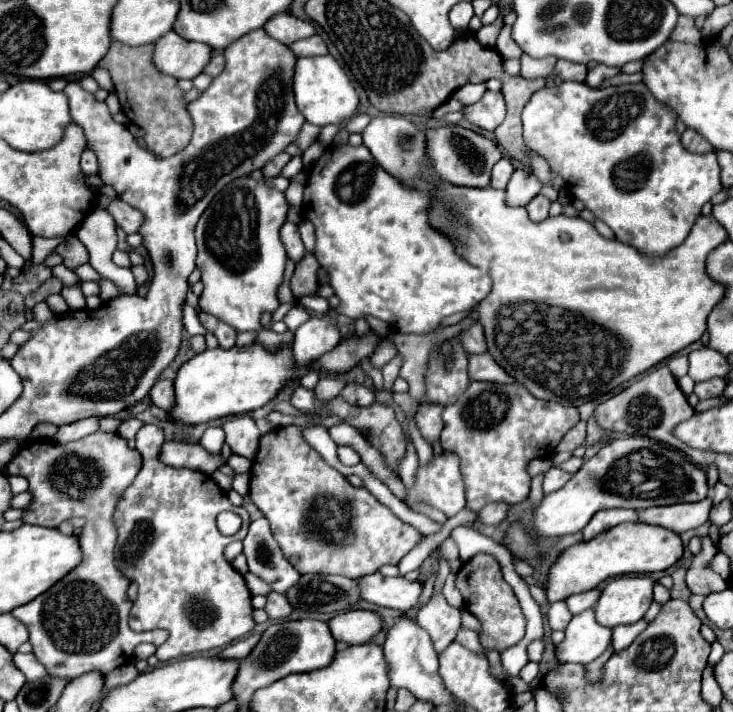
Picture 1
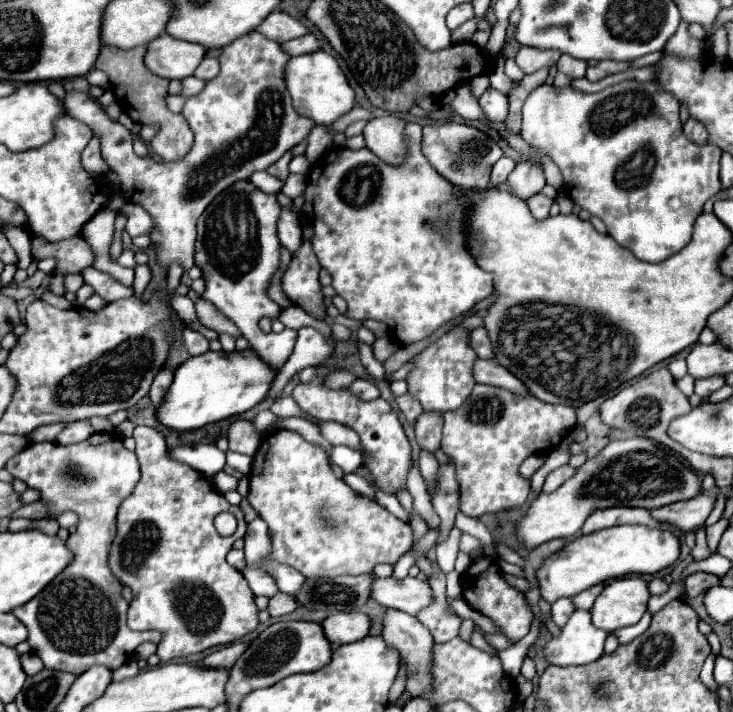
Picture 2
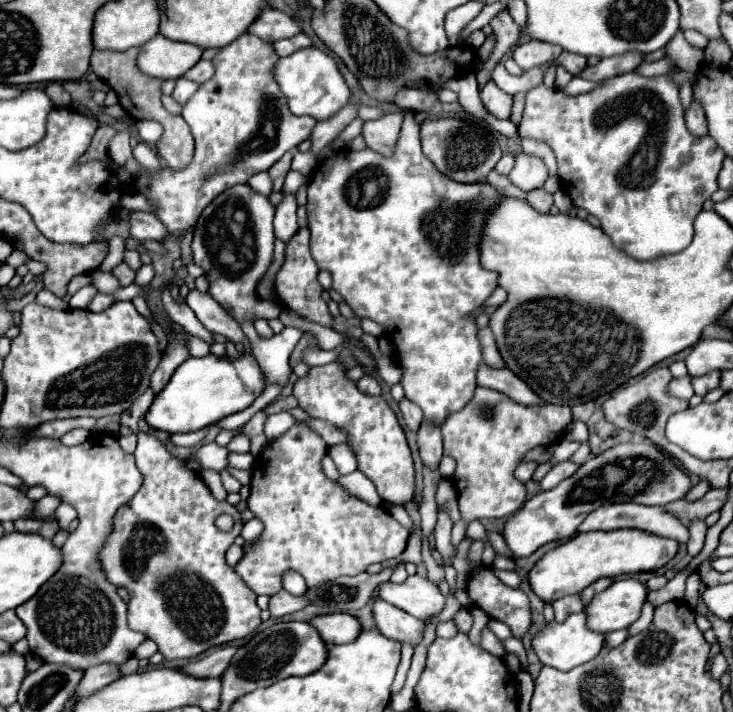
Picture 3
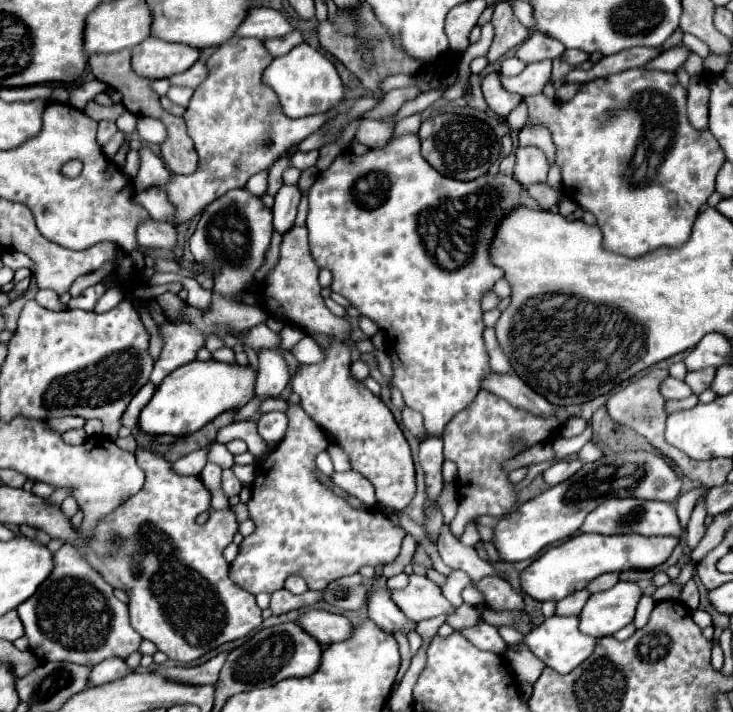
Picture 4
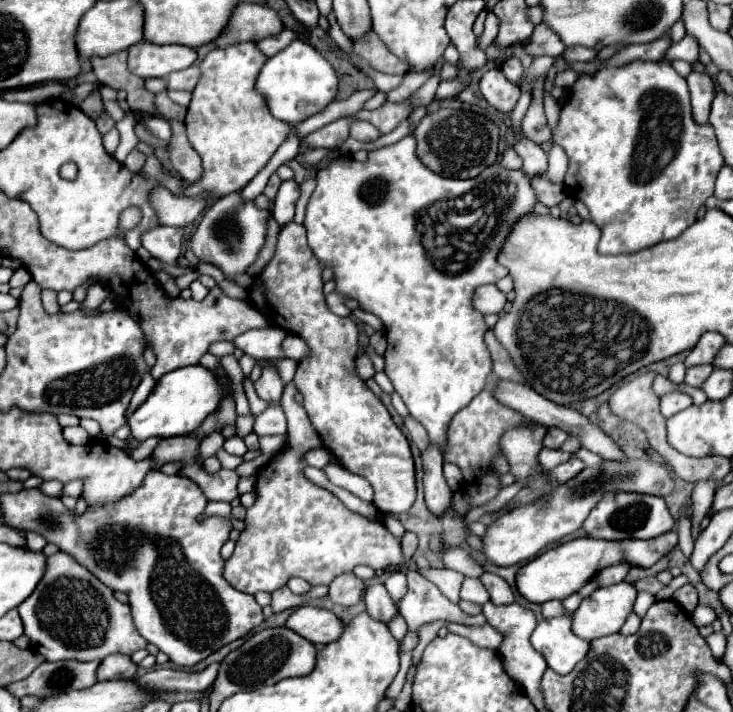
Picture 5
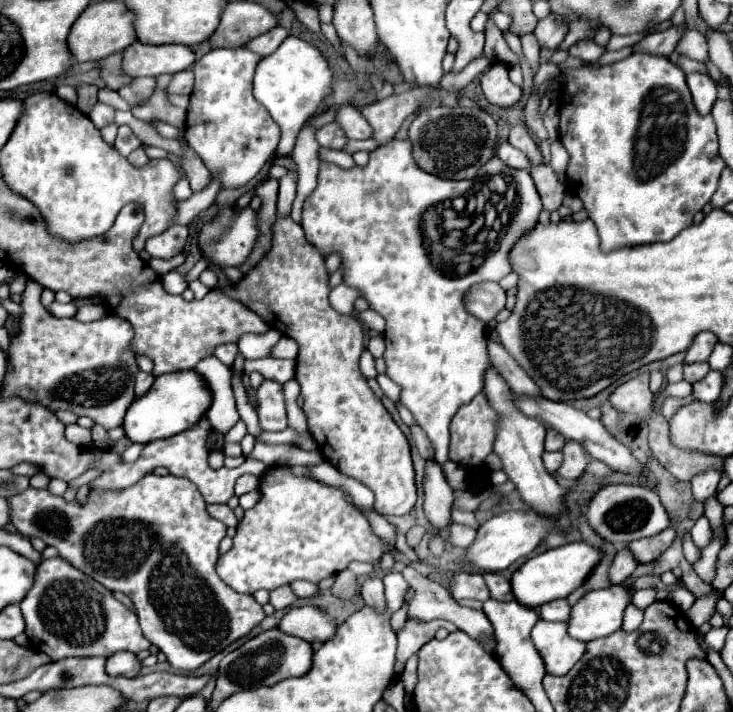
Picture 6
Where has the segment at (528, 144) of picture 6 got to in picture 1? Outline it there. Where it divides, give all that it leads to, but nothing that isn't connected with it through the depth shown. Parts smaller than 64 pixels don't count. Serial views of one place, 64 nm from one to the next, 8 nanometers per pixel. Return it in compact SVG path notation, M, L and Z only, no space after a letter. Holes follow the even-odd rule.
M524 168L514 170L514 174L508 182L508 188L506 188L506 204L508 206L526 206L536 194L540 194L540 190L542 190L542 184L532 172L528 172Z

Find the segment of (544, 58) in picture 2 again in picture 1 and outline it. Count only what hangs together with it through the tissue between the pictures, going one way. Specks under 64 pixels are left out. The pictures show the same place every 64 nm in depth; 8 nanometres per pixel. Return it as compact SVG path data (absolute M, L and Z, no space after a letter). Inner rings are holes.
M522 56L522 70L520 70L520 76L524 76L526 80L536 80L536 78L548 78L554 70L554 64L556 64L556 58L542 58L542 60L536 60L536 58L530 58L530 56Z

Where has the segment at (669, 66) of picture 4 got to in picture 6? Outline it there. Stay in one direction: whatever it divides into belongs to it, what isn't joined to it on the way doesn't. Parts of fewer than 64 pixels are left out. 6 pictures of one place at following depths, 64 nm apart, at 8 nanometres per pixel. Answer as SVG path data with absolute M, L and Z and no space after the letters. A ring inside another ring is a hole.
M688 28L688 30L684 32L684 36L680 38L680 42L676 44L676 52L678 52L680 56L686 56L686 58L692 58L692 60L706 62L706 58L708 58L706 38L700 36L700 32Z

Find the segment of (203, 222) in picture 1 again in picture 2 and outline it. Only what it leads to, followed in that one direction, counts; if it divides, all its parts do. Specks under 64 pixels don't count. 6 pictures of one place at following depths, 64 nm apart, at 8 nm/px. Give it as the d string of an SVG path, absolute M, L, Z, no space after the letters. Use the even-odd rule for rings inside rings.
M240 180L220 192L216 200L204 210L204 214L198 220L198 240L196 240L196 266L202 270L202 278L206 282L206 290L202 298L216 306L218 312L222 312L228 320L232 320L242 336L248 338L250 348L258 352L262 360L266 360L272 368L280 370L288 356L292 354L292 348L296 344L296 330L284 330L280 334L276 332L262 332L258 326L258 320L262 316L278 318L280 306L268 296L268 288L272 284L272 278L276 270L280 268L280 240L276 236L276 222L280 218L282 206L276 200L276 194L266 194L258 190L250 180Z

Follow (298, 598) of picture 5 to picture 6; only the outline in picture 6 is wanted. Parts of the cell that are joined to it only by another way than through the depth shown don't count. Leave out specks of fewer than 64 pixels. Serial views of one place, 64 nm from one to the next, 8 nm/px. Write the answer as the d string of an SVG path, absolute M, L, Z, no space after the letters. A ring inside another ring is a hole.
M280 586L276 590L270 592L270 604L276 608L276 610L282 610L282 608L288 608L296 602L296 594L292 592L290 586Z

